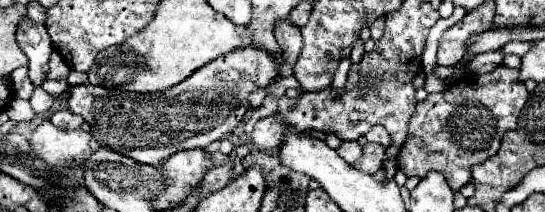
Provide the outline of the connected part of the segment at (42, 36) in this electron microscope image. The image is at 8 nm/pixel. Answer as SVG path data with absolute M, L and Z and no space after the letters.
M28 16L20 22L16 30L16 40L22 52L28 56L28 68L30 68L30 80L34 86L40 86L48 72L48 58L54 50L50 36L46 32L46 26L36 24Z

